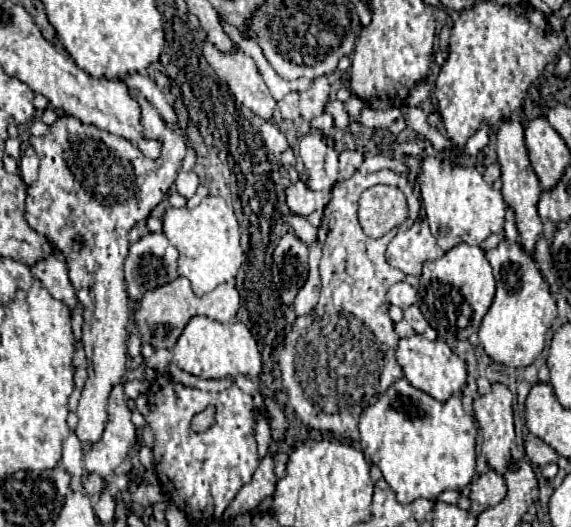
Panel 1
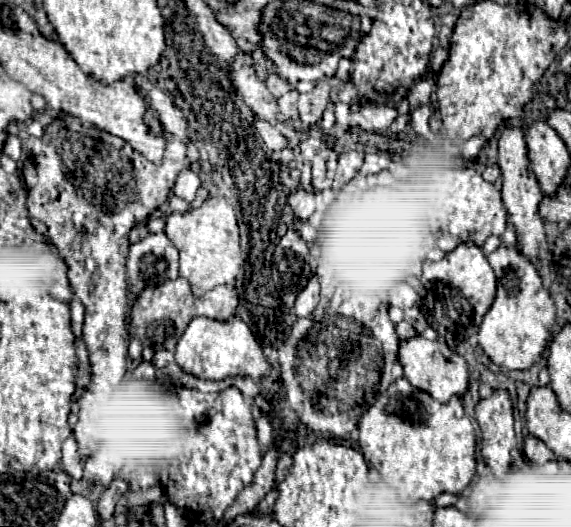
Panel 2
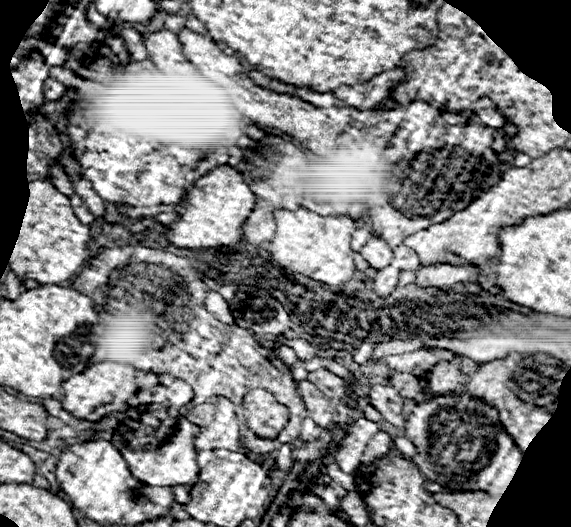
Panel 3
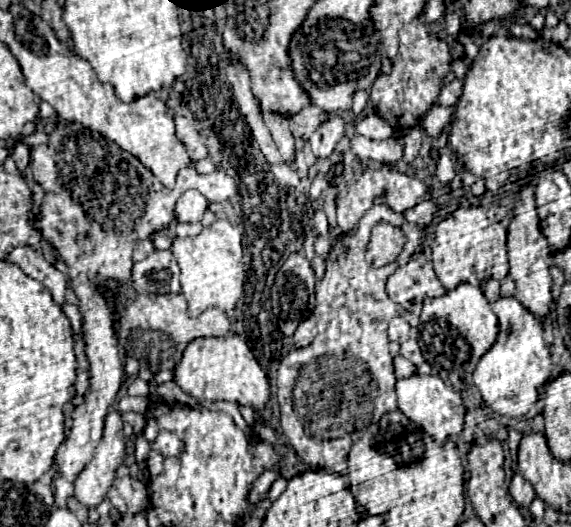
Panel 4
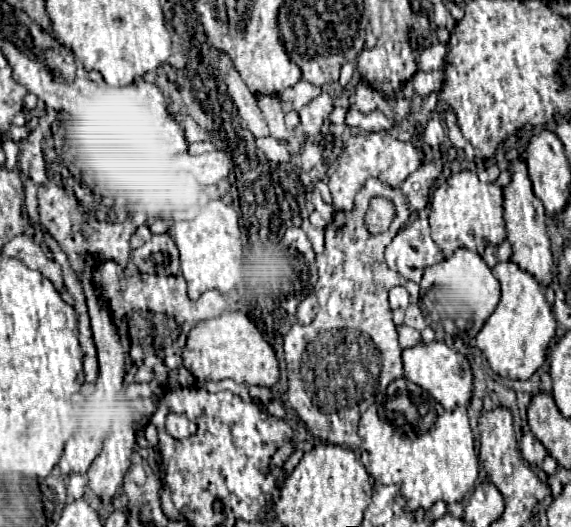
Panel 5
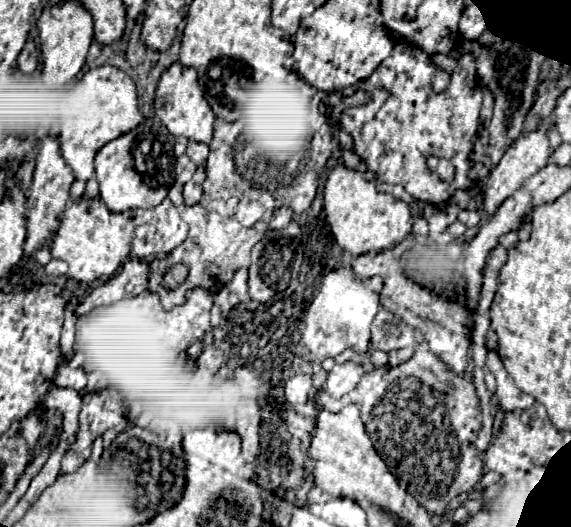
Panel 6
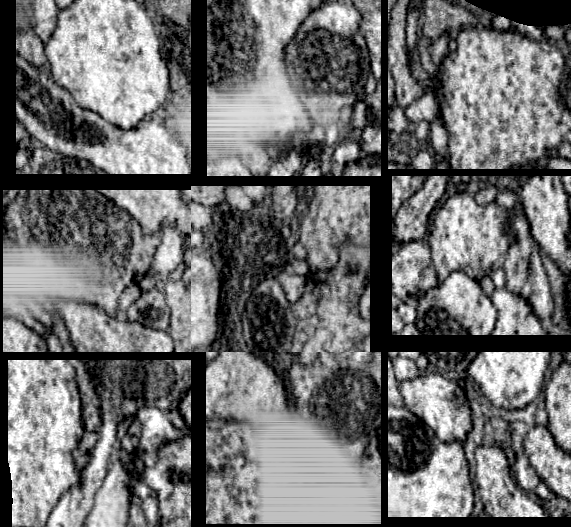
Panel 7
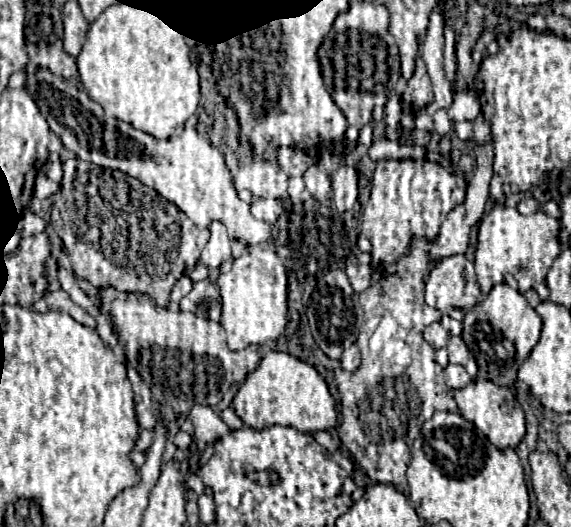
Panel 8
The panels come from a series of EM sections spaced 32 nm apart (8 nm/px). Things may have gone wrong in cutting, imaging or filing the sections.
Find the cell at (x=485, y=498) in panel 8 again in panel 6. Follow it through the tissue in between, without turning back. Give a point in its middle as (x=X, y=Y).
(x=241, y=60)

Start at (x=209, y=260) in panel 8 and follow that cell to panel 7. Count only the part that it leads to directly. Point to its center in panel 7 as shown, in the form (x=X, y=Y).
(x=168, y=256)

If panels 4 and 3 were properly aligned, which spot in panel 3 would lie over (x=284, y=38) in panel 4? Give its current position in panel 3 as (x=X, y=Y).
(x=492, y=404)

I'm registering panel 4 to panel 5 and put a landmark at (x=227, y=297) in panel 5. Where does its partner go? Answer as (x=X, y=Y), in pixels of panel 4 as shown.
(x=226, y=318)

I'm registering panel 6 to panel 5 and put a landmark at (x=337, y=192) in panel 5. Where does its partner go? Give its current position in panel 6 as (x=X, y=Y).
(x=202, y=315)

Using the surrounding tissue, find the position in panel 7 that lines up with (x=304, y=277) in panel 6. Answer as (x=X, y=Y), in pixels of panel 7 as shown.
(x=234, y=319)

